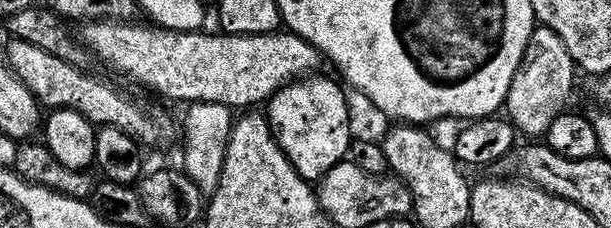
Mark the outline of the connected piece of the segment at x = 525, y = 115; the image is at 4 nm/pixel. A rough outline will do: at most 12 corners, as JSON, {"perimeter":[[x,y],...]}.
{"perimeter":[[540,26],[508,93],[507,117],[536,140],[565,113],[578,67]]}

